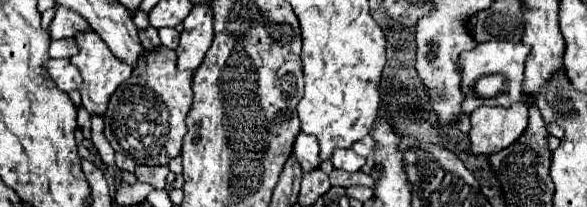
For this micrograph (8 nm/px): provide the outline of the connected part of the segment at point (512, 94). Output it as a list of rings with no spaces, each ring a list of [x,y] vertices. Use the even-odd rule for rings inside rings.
[[[489,41],[489,43],[481,43],[477,45],[473,51],[465,51],[459,55],[459,65],[461,65],[461,89],[463,89],[463,103],[461,103],[461,109],[465,113],[473,113],[477,107],[481,105],[493,105],[493,107],[509,107],[513,105],[515,101],[519,101],[521,97],[521,83],[523,83],[523,63],[525,63],[525,57],[529,53],[529,47],[523,45],[523,43],[507,43],[507,41]],[[483,75],[503,75],[507,79],[507,85],[509,89],[495,95],[495,97],[489,97],[489,99],[481,99],[477,97],[475,93],[475,83],[479,77]]]

